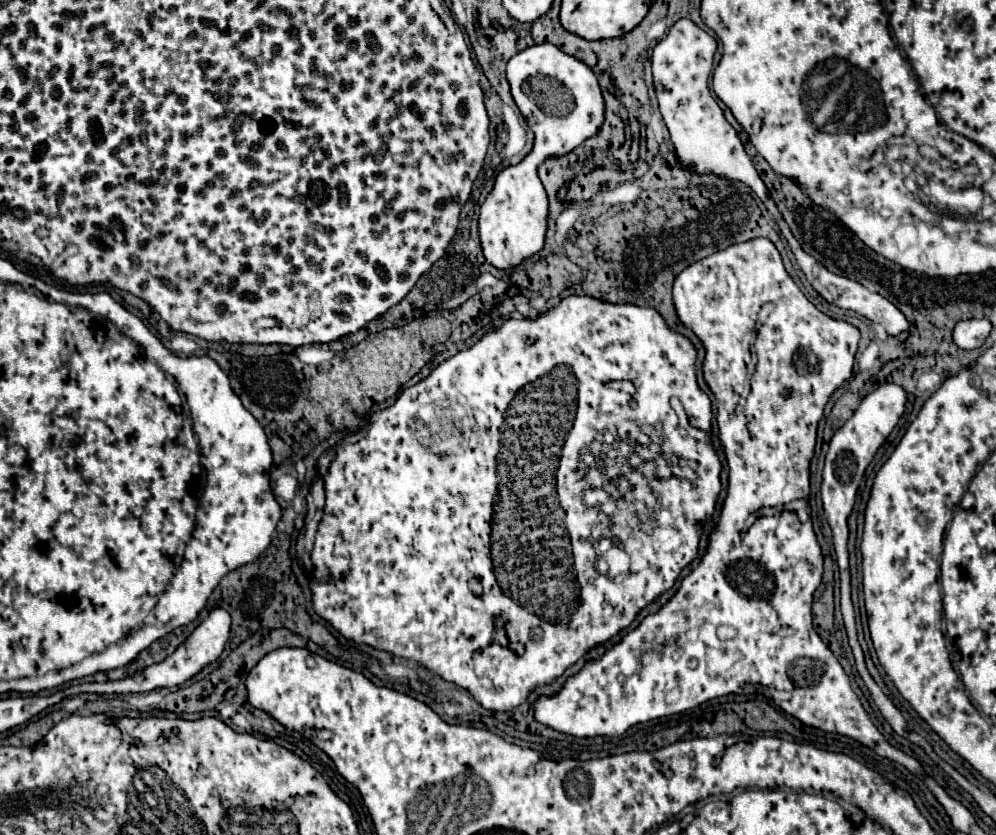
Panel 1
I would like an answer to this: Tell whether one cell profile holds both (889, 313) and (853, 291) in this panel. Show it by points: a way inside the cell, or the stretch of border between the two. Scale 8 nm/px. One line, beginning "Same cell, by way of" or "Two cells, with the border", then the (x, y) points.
Same cell, by way of (870, 297)

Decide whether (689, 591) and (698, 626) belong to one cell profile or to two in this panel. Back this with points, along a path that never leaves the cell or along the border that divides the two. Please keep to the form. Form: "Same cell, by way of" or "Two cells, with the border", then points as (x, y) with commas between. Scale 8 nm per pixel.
Same cell, by way of (690, 608)

